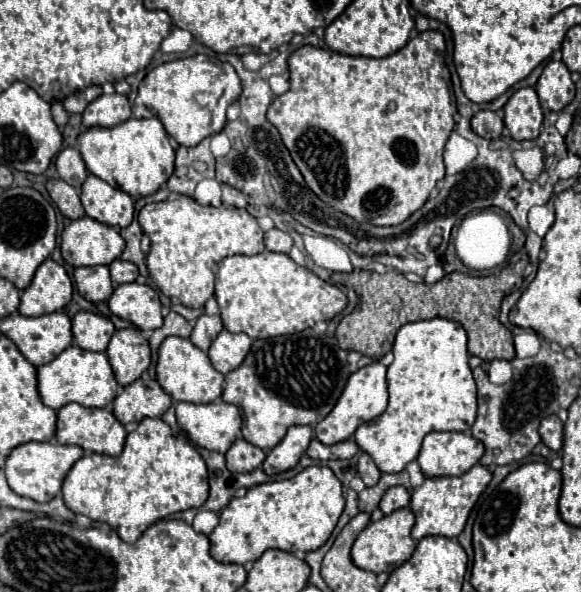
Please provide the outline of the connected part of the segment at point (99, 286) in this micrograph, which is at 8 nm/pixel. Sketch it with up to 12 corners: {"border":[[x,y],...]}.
{"border":[[105,265],[77,267],[75,287],[87,301],[101,303],[113,293]]}

